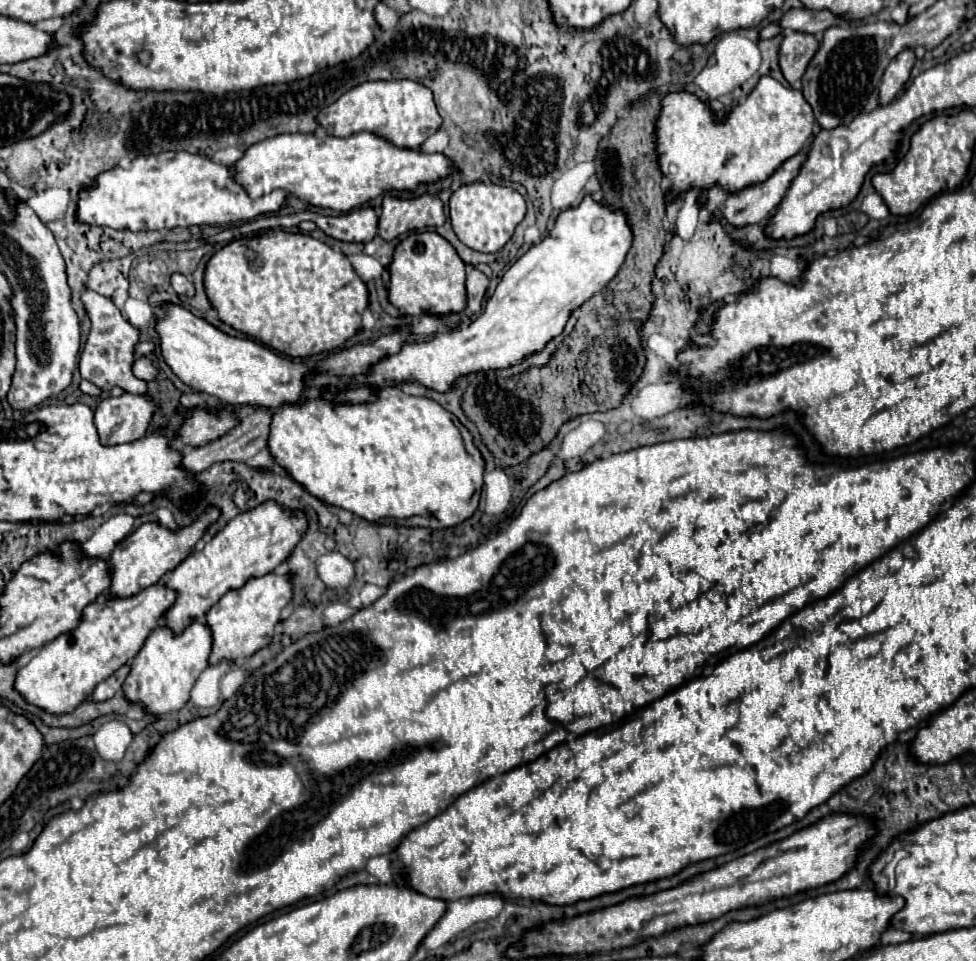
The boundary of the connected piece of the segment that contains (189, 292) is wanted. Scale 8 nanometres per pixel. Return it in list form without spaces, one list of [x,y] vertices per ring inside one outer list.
[[[172,274],[172,288],[180,296],[194,296],[192,282],[186,276],[182,276],[182,274]]]

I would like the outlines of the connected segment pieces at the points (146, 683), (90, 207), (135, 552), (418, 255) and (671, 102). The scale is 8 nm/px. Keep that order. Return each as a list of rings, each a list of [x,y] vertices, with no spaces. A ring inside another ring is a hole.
[[[192,620],[182,634],[174,634],[168,626],[158,626],[146,638],[142,650],[132,660],[132,670],[124,682],[124,696],[144,704],[148,714],[164,716],[180,710],[190,700],[190,690],[200,672],[208,666],[212,650],[212,632],[208,624]]]
[[[160,152],[138,156],[130,168],[114,166],[98,174],[90,186],[78,190],[76,220],[90,226],[108,226],[114,230],[172,230],[176,226],[218,226],[238,220],[250,220],[260,214],[272,214],[284,204],[286,192],[274,190],[268,196],[252,200],[246,190],[234,182],[228,166],[214,164],[206,156],[188,152]]]
[[[208,506],[200,516],[196,516],[196,520],[190,526],[178,528],[176,532],[166,530],[164,526],[160,526],[158,522],[146,522],[140,528],[136,528],[132,534],[128,534],[112,552],[110,556],[110,576],[112,576],[112,596],[134,596],[142,590],[142,582],[144,588],[148,588],[150,584],[156,584],[162,580],[162,576],[168,570],[174,570],[196,546],[198,540],[202,540],[202,536],[206,534],[208,526],[212,526],[220,516],[220,508],[218,506]]]
[[[410,232],[408,238],[396,244],[394,258],[388,266],[390,272],[388,300],[398,310],[410,316],[420,316],[420,312],[438,316],[460,312],[466,306],[464,268],[466,264],[446,238],[442,238],[436,232]]]
[[[762,76],[750,96],[742,104],[736,104],[722,122],[718,122],[710,106],[700,102],[694,94],[668,94],[662,100],[656,148],[662,174],[672,178],[670,198],[688,188],[706,190],[714,184],[722,184],[730,192],[738,192],[764,182],[784,160],[802,150],[812,136],[812,128],[814,114],[802,90],[784,88],[770,76]],[[672,164],[678,166],[676,174],[670,173]]]

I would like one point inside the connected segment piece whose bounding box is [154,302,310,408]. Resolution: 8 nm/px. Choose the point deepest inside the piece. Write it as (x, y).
(238, 371)

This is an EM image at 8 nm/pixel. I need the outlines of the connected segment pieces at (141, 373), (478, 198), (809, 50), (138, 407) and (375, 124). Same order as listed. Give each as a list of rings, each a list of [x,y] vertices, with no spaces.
[[[142,356],[142,358],[138,358],[138,360],[134,362],[132,372],[134,372],[134,376],[138,376],[140,380],[146,380],[146,382],[154,380],[154,378],[156,378],[156,374],[158,374],[156,366],[154,366],[146,356]]]
[[[472,182],[464,184],[450,196],[450,222],[468,248],[478,252],[498,252],[514,234],[514,228],[522,222],[526,214],[524,198],[510,186],[498,186],[492,182]]]
[[[784,32],[784,40],[780,46],[780,70],[784,78],[794,86],[814,52],[818,50],[820,40],[814,34],[804,34],[804,32]]]
[[[124,392],[120,398],[102,400],[94,412],[100,442],[104,446],[116,446],[140,440],[156,410],[158,404],[140,394]]]
[[[414,80],[364,82],[342,94],[334,104],[320,112],[320,126],[332,136],[350,136],[356,132],[374,132],[398,148],[418,148],[442,124],[436,112],[432,92]]]

